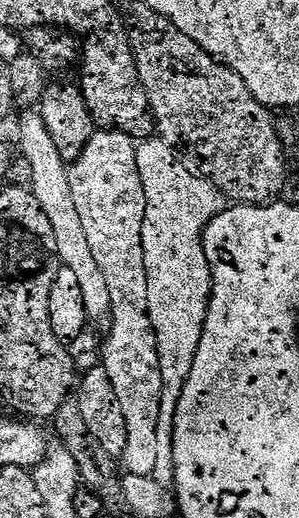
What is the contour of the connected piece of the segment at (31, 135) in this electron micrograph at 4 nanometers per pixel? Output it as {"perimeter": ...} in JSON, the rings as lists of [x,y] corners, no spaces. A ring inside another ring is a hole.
{"perimeter":[[[27,110],[22,118],[19,118],[19,146],[23,150],[27,168],[32,174],[29,186],[38,200],[43,213],[49,219],[53,227],[54,241],[57,243],[57,252],[62,267],[73,271],[80,283],[82,297],[85,298],[85,310],[88,321],[94,324],[106,325],[110,321],[110,302],[105,279],[91,253],[81,219],[74,205],[71,177],[68,163],[64,161],[57,151],[51,136],[43,122],[43,118],[37,110]]]}

